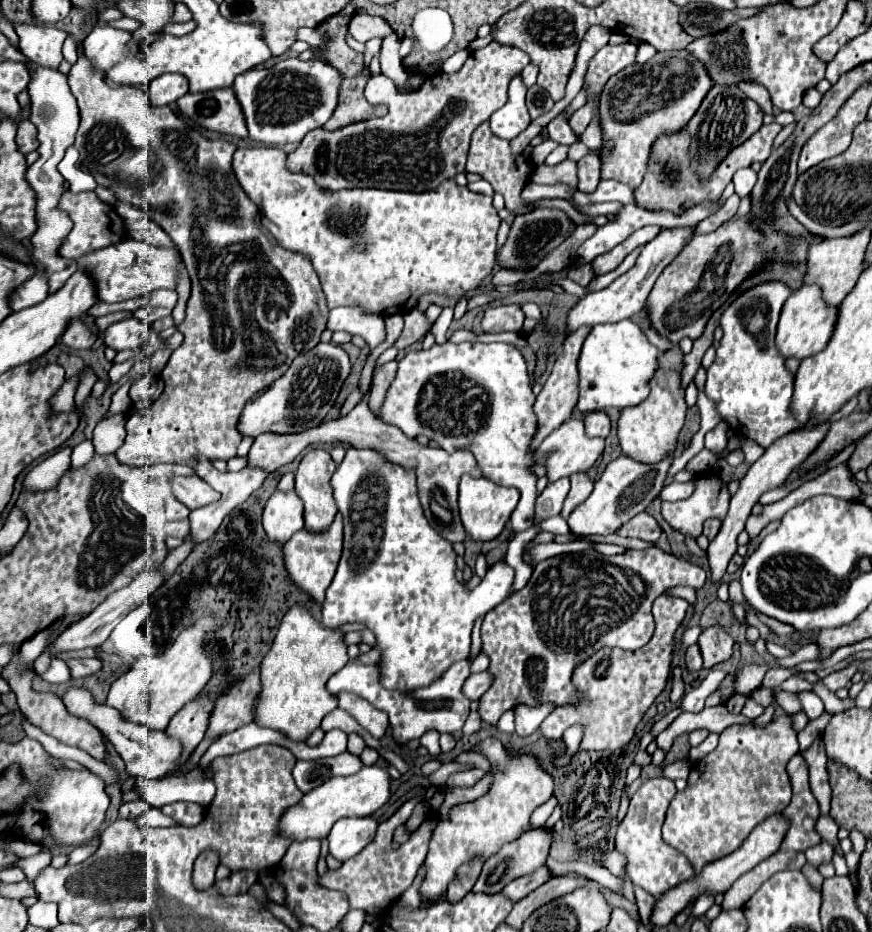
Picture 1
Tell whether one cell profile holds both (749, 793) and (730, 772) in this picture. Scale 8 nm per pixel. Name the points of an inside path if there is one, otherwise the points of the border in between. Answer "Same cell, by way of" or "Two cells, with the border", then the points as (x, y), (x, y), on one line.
Same cell, by way of (740, 783)

